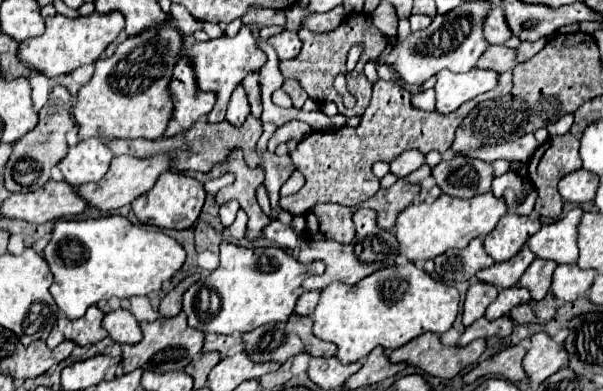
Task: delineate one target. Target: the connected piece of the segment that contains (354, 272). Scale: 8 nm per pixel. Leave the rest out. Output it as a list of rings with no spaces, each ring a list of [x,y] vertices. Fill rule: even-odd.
[[[358,208],[354,214],[354,224],[356,224],[356,238],[350,244],[340,244],[336,240],[302,240],[298,262],[310,264],[314,260],[322,260],[326,264],[326,270],[322,276],[310,276],[304,282],[304,290],[322,290],[330,282],[344,282],[348,286],[360,282],[362,278],[374,274],[380,268],[394,266],[394,260],[398,256],[398,242],[394,232],[384,232],[376,224],[376,212],[374,210],[364,210]]]

